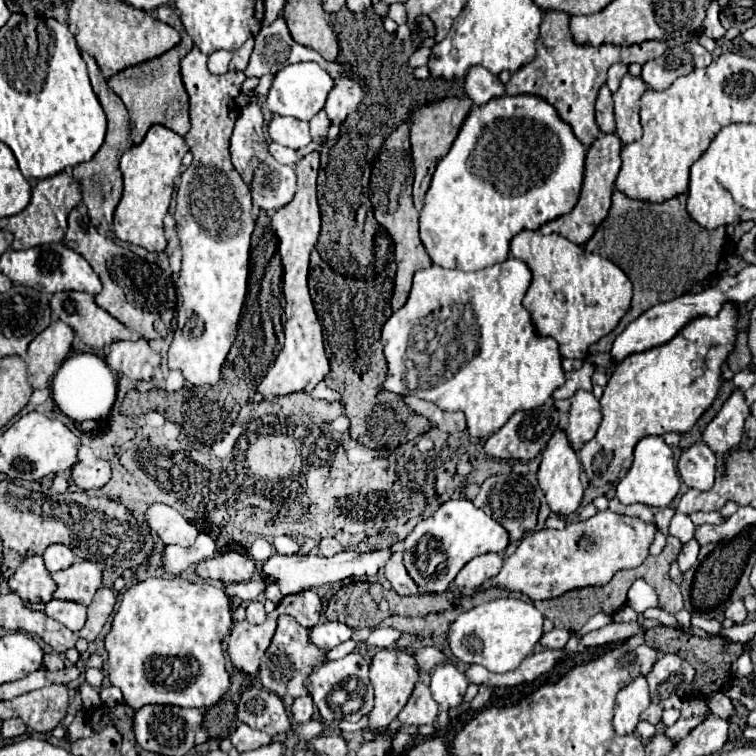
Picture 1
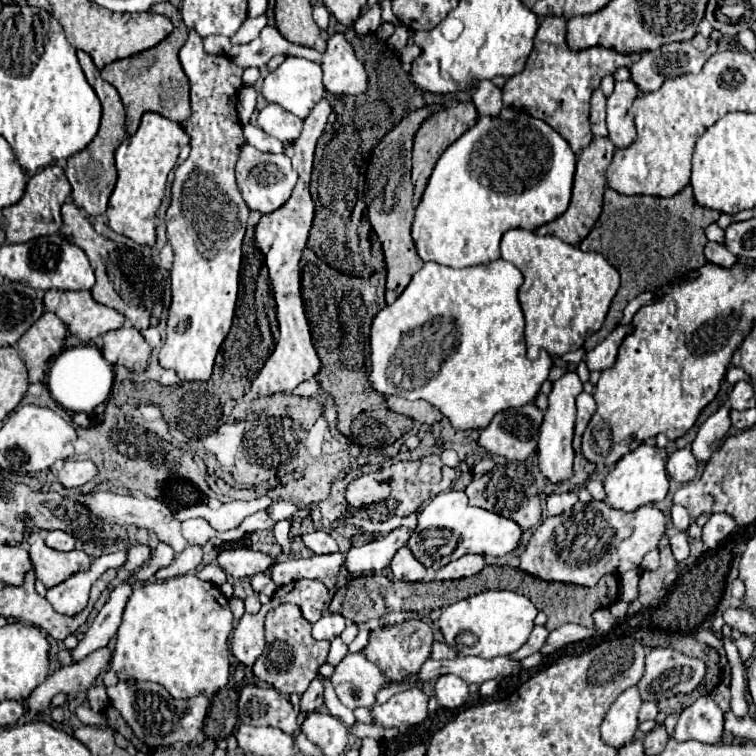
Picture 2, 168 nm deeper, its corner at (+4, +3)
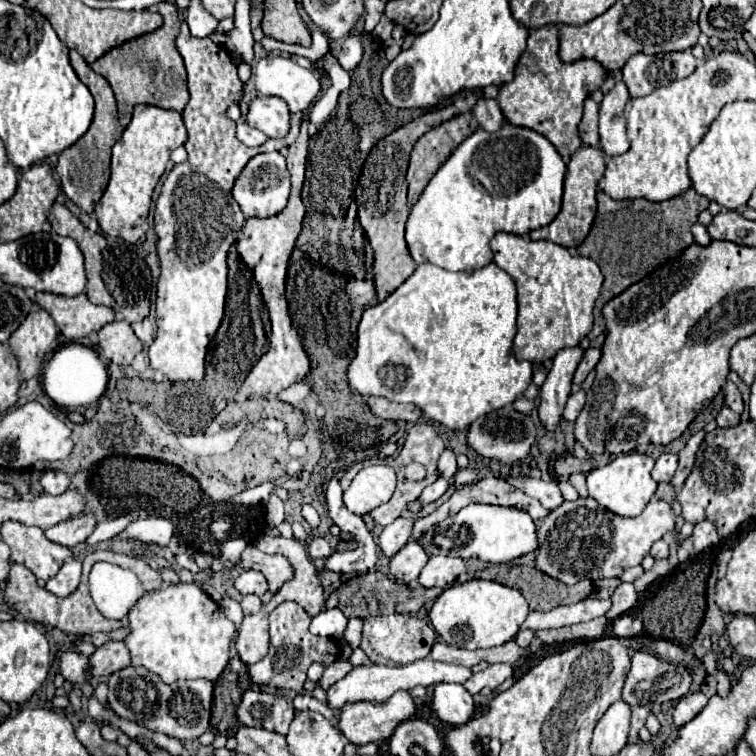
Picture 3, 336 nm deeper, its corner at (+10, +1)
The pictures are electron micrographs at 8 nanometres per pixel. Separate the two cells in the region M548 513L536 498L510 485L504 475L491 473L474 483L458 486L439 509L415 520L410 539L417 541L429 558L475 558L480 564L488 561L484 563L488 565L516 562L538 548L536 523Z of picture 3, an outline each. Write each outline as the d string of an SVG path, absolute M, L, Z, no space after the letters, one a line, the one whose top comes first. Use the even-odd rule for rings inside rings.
M491 473L487 477L478 478L474 483L458 486L458 488L452 493L450 499L448 499L446 503L442 503L439 509L436 509L431 515L426 515L426 517L422 519L419 518L415 520L410 539L413 541L420 540L421 534L423 534L429 526L435 525L435 523L440 520L444 520L445 517L458 513L460 509L470 504L488 504L520 509L525 511L525 513L528 513L532 521L536 523L549 513L548 510L542 507L542 504L536 498L529 497L524 494L523 491L519 491L514 485L510 485L510 483L504 478L504 475L495 476L494 473Z
M470 504L458 513L429 526L417 541L429 558L448 556L460 559L475 558L478 563L499 565L516 562L539 546L537 524L525 511L488 504Z

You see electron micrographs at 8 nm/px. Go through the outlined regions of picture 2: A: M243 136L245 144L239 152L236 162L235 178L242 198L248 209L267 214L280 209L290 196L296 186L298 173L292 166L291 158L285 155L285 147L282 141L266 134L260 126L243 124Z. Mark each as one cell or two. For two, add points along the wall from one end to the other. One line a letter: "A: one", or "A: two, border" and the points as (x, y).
A: two, border (245, 142), (247, 141), (259, 150), (283, 153)

